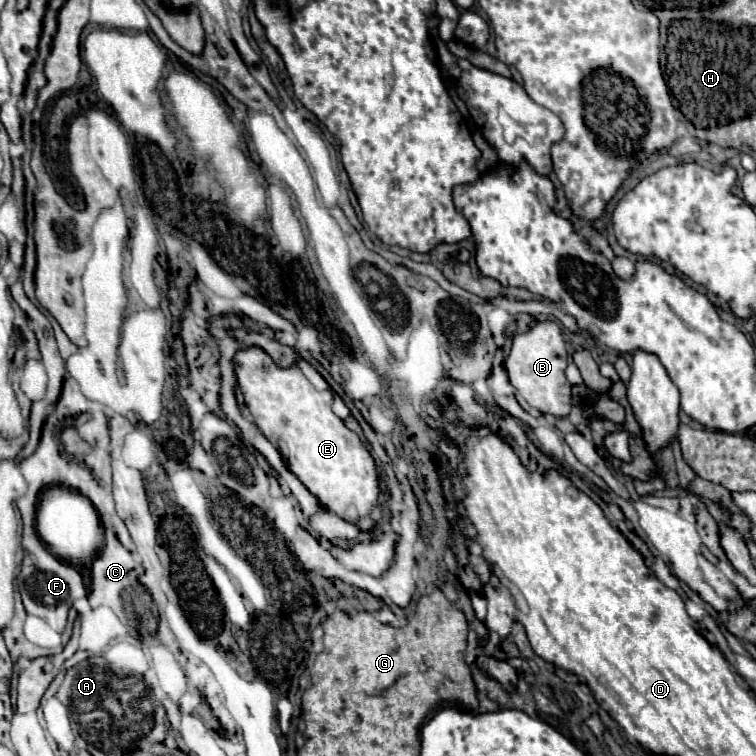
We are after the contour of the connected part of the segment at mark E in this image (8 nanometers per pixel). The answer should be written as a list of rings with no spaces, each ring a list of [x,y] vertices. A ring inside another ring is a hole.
[[[260,347],[238,351],[234,355],[234,371],[254,423],[282,453],[286,467],[304,487],[348,523],[358,523],[358,517],[368,515],[378,503],[378,471],[360,437],[334,415],[332,393],[318,391],[298,367],[276,367],[272,357]]]

